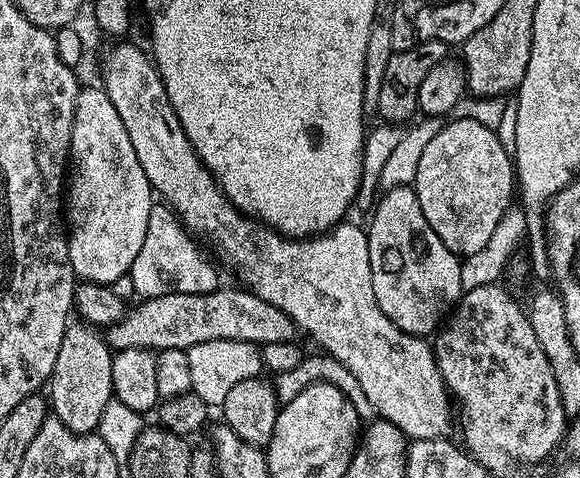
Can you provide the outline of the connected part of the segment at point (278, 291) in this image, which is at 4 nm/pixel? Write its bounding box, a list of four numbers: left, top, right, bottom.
[103,43,451,441]

